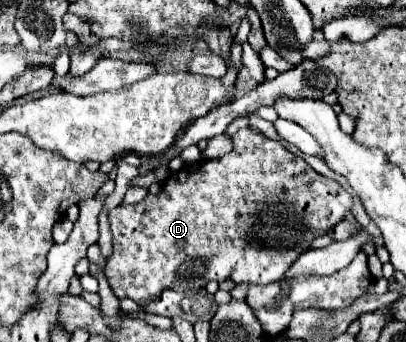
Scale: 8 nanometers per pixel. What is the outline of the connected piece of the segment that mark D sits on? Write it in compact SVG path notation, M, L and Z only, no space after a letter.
M246 127L246 129L240 129L234 137L234 149L230 153L226 153L224 157L218 157L218 159L202 159L200 163L186 163L178 173L170 173L168 175L168 181L162 183L162 189L158 195L152 195L148 193L142 201L138 203L132 203L132 205L120 205L116 209L110 211L108 219L110 219L110 229L112 229L112 235L114 235L114 253L112 257L108 259L108 265L106 265L106 279L114 291L114 295L118 299L132 299L136 301L138 305L146 305L154 299L158 299L162 295L162 291L166 289L174 289L174 291L188 291L188 289L200 289L200 287L206 287L208 281L226 281L226 279L232 279L236 285L240 283L258 283L258 285L268 285L268 283L274 283L274 281L282 281L284 273L290 269L290 265L296 261L296 257L300 257L300 253L308 251L308 245L312 243L312 239L324 235L330 227L334 227L338 221L342 221L348 211L350 211L350 193L346 193L346 189L336 183L334 179L328 179L328 177L322 177L320 173L316 173L302 157L290 153L280 141L272 141L270 137Z

